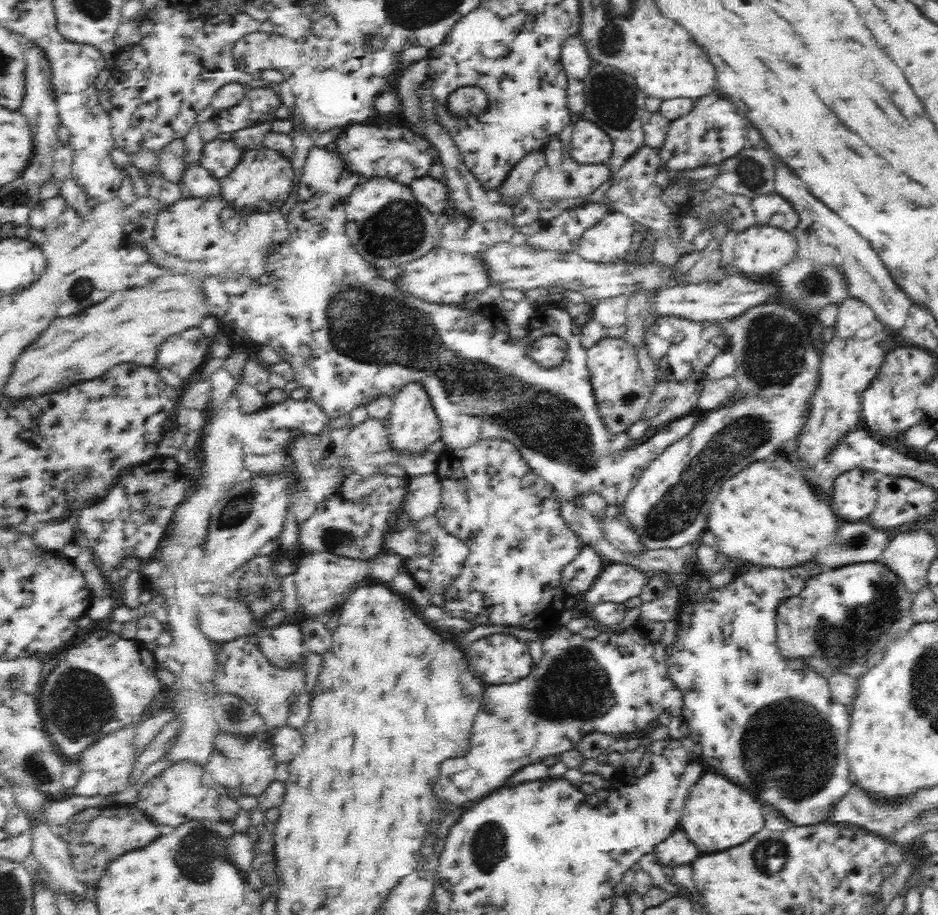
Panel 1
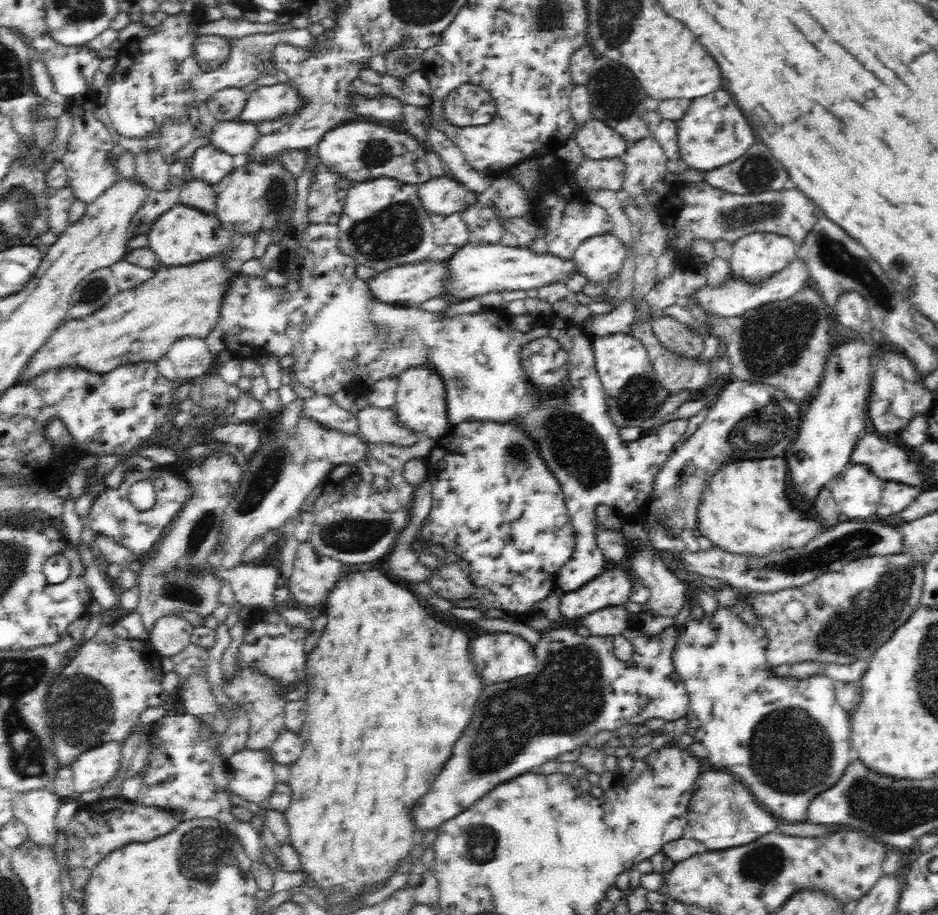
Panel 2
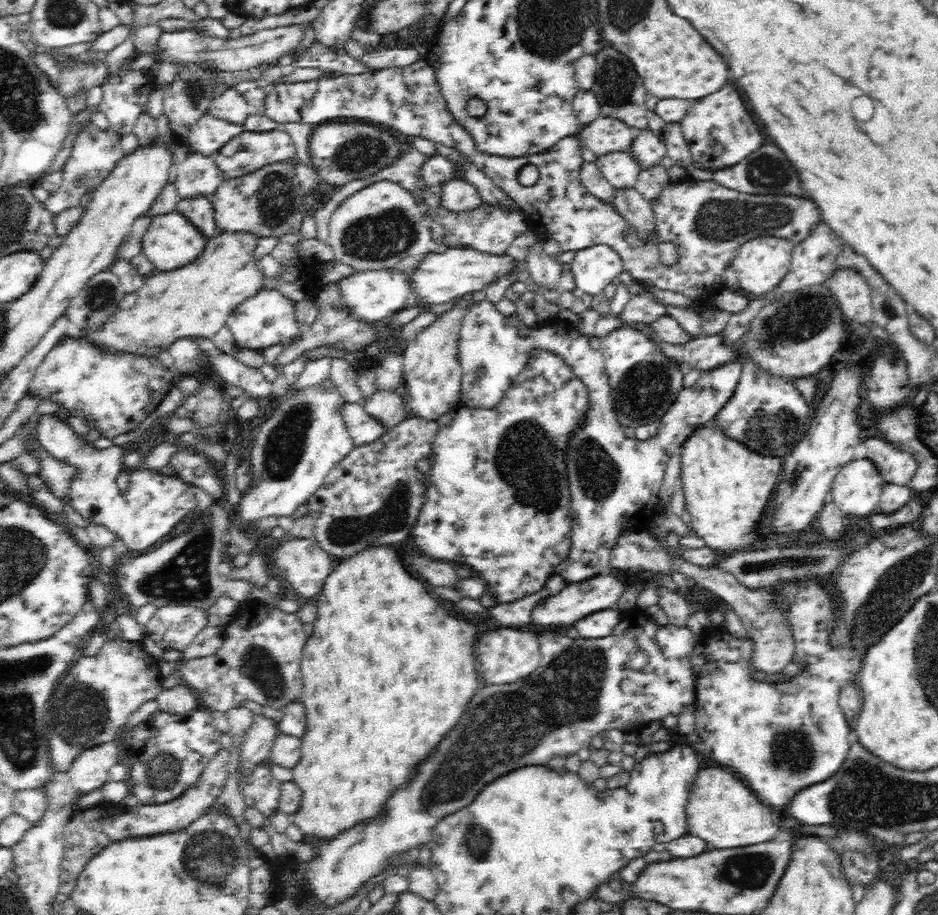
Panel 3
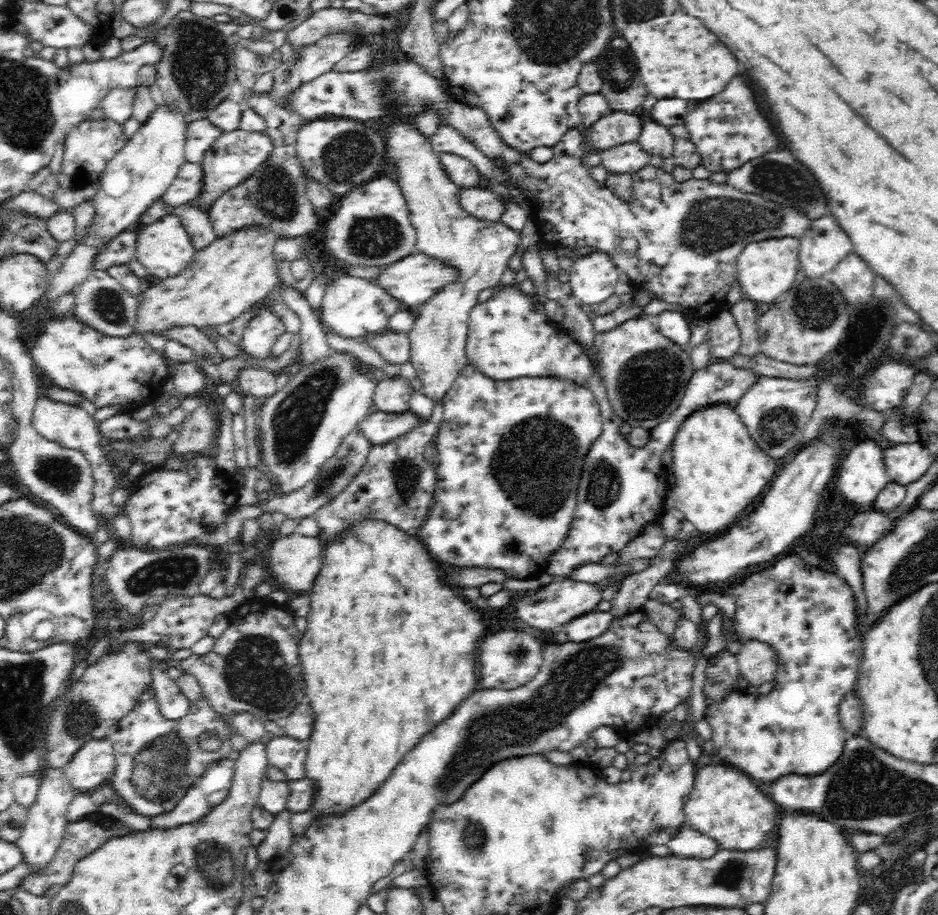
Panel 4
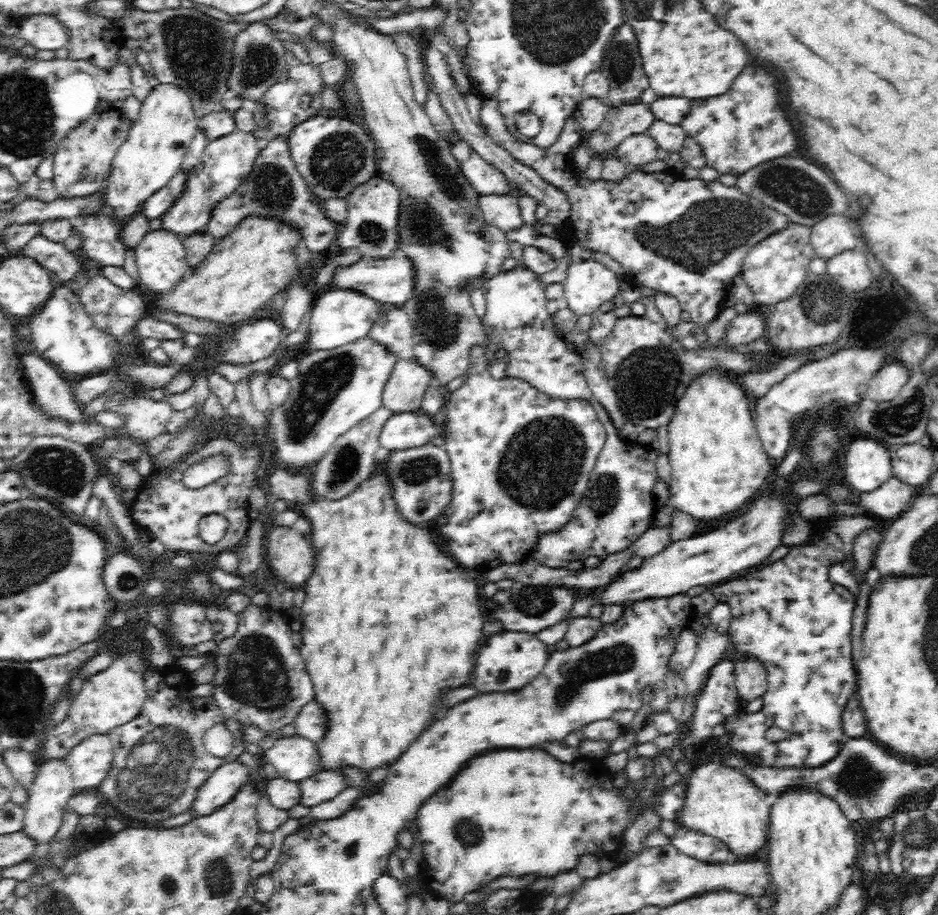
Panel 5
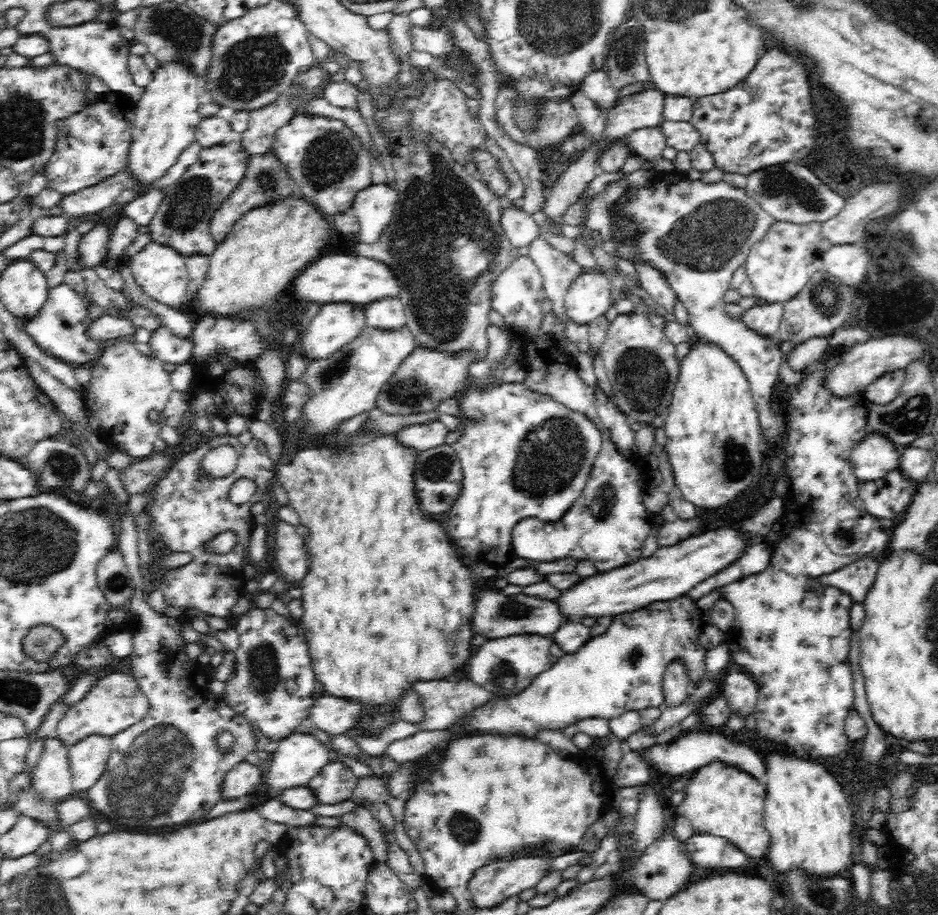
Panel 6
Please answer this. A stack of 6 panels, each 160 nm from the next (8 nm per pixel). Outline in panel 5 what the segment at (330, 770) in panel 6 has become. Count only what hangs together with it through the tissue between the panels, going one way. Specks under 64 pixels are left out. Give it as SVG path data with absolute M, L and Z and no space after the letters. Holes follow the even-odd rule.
M318 770L299 782L299 804L310 808L321 802L333 799L348 787L346 777L340 771Z

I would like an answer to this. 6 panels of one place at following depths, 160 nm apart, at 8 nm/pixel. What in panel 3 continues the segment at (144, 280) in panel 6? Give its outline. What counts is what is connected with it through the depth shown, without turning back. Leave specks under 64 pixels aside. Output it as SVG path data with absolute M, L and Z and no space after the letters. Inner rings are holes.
M176 211L156 215L142 236L142 253L154 263L156 271L171 271L194 262L204 252L208 238L196 225Z

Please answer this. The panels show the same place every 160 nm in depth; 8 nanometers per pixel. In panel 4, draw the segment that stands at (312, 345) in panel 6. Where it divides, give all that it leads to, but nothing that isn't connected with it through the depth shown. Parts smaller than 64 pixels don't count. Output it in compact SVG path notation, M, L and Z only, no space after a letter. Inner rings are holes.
M346 272L332 279L326 288L320 307L324 325L330 326L330 329L350 339L363 338L367 333L374 334L382 331L387 326L389 318L399 309L405 308L400 300L396 299L392 293L388 293L388 289L382 287L382 284L378 284L376 280Z

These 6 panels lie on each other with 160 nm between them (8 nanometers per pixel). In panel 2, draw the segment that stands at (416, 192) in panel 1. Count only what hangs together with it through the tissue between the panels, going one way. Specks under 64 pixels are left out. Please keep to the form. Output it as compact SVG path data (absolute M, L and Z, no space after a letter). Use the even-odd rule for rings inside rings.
M447 174L415 185L420 203L428 214L448 215L468 208L466 186Z

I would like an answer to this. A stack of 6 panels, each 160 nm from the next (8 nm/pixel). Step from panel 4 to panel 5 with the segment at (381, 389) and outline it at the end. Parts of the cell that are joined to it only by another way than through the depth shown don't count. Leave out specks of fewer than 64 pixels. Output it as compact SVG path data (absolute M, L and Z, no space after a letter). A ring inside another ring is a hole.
M400 359L383 388L381 406L394 413L422 413L422 393L433 378L414 360Z

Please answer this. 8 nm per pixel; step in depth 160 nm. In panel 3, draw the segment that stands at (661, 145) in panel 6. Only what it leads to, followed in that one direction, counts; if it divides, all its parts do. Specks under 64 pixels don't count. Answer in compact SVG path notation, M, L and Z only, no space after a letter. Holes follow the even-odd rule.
M629 151L610 152L599 156L594 163L602 176L618 190L633 188L641 171Z

